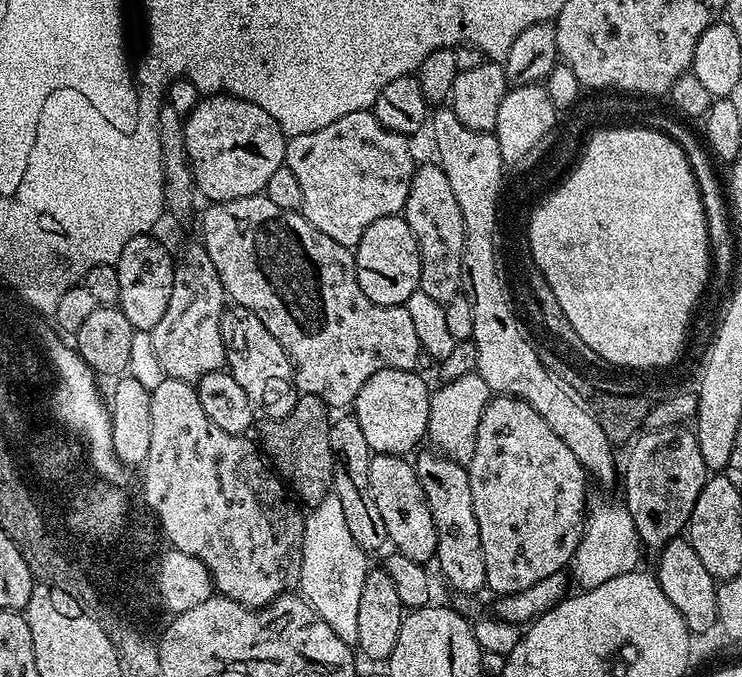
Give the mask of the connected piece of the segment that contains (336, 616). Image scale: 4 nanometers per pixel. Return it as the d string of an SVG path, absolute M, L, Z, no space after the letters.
M329 494L311 505L304 518L302 570L298 588L309 606L320 615L322 622L326 622L326 626L330 626L330 630L334 630L342 642L350 645L355 645L358 638L358 602L362 598L362 586L370 567L367 559L369 557L364 549L350 535L342 502L335 494Z

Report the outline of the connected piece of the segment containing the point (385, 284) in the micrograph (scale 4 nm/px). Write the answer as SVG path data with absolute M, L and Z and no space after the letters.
M403 215L378 218L362 234L354 249L356 281L370 302L382 306L407 305L420 286L420 251Z

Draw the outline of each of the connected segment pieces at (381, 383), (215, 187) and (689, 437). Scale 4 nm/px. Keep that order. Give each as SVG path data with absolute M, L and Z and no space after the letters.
M378 370L358 390L354 401L354 415L362 434L372 447L373 453L381 452L391 456L404 456L428 431L430 410L430 387L419 371Z
M208 94L192 108L189 116L183 117L184 122L184 152L188 163L192 165L192 178L201 197L205 201L219 202L259 196L263 193L266 182L270 182L274 170L285 167L284 146L286 137L283 130L262 110L262 106L254 106L254 102L239 100L237 96L227 94Z
M672 425L670 427L666 428L657 428L653 429L644 433L641 433L631 445L631 452L626 460L626 468L622 470L622 476L624 472L624 505L629 514L632 518L632 524L635 526L635 530L640 538L641 545L648 551L652 551L652 554L659 553L661 549L665 547L671 541L672 539L677 539L682 533L683 530L688 525L688 520L690 514L693 512L694 503L698 500L698 494L701 493L702 486L705 484L707 477L708 477L708 471L705 466L704 461L702 460L702 454L701 450L698 449L698 442L695 433L688 429L687 427L681 426L681 425Z

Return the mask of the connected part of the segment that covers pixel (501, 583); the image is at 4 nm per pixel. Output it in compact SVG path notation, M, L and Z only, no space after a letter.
M496 394L489 399L484 407L482 422L478 422L478 438L474 442L474 458L466 465L470 478L470 498L474 498L474 518L478 518L478 534L482 538L482 554L486 558L486 588L496 596L506 594L518 594L518 590L527 590L534 586L534 582L542 582L542 578L550 578L550 574L564 572L571 565L572 555L578 548L578 542L584 533L584 521L586 519L586 505L590 499L588 492L589 481L578 458L574 458L574 450L546 426L546 418L538 414L525 400L519 400L517 396L504 396Z

